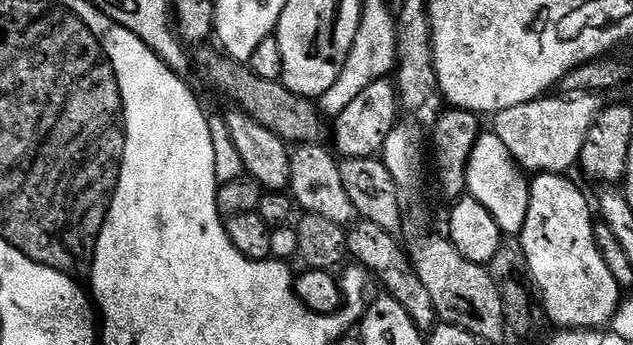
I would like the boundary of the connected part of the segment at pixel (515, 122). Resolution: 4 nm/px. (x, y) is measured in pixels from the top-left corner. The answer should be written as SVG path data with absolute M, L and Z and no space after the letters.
M552 94L531 100L528 104L495 113L494 135L502 138L506 150L525 173L564 174L569 171L567 168L577 167L580 142L588 133L596 113L601 111L600 100L596 94L577 95L575 98Z

